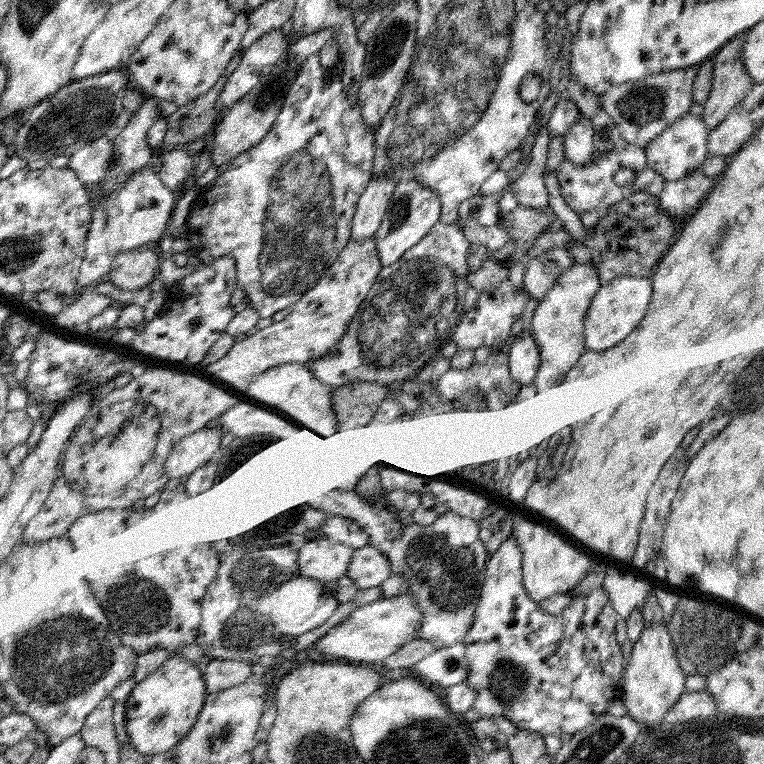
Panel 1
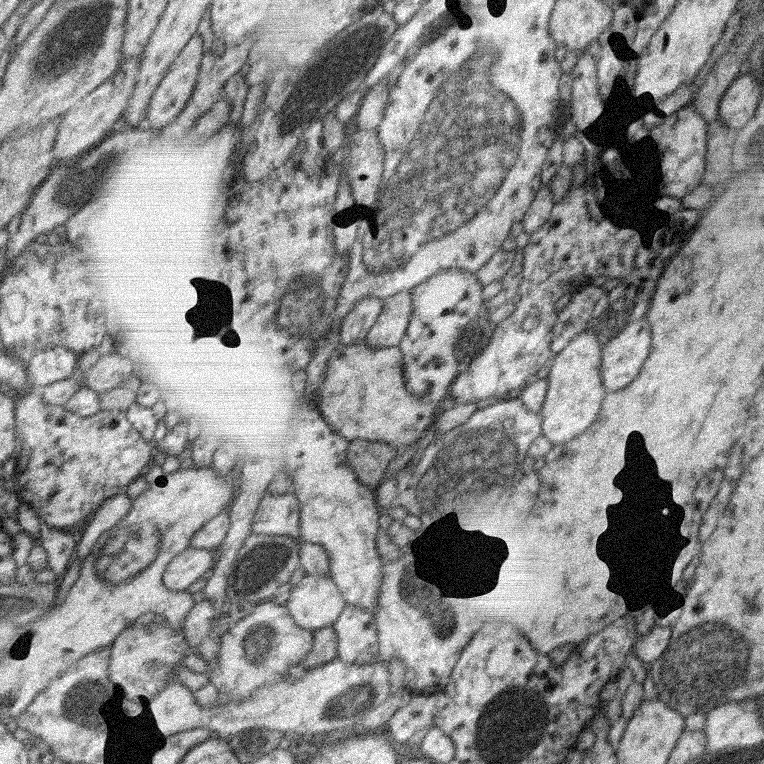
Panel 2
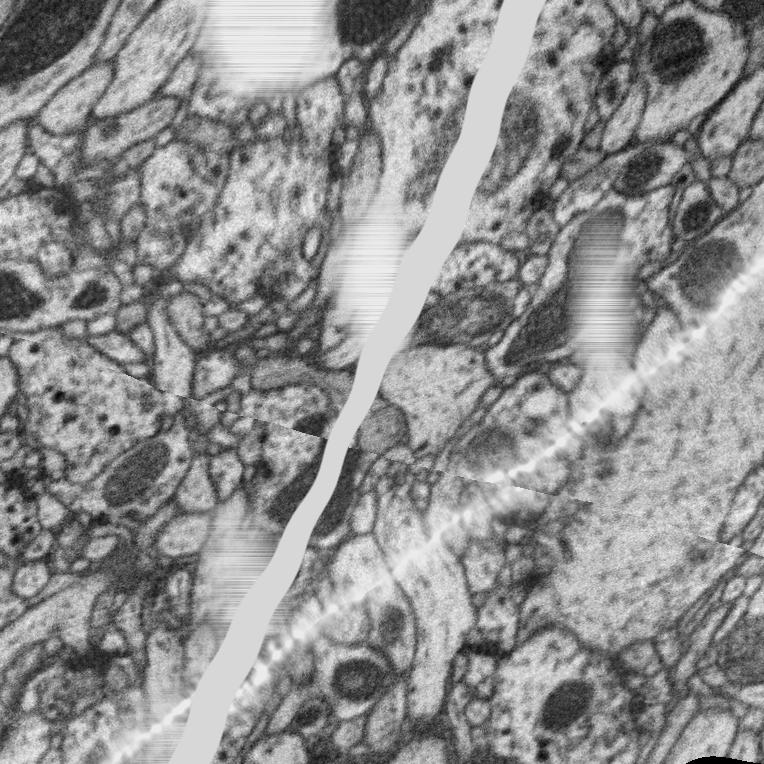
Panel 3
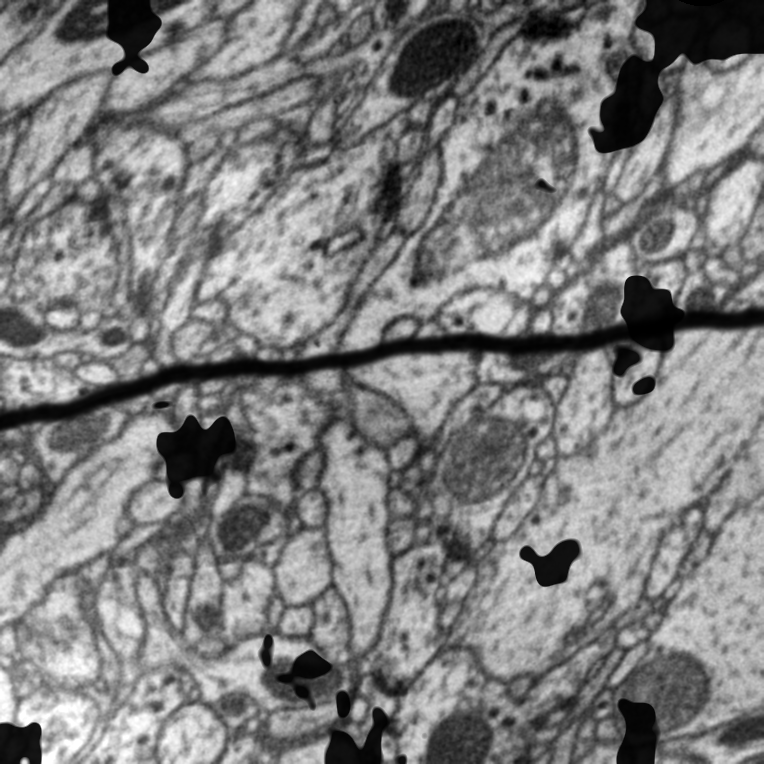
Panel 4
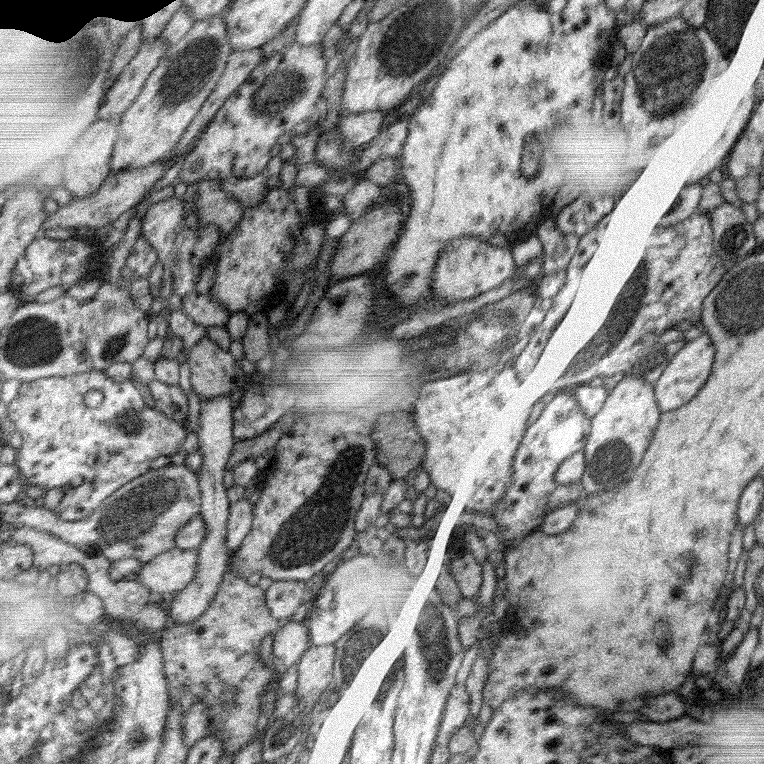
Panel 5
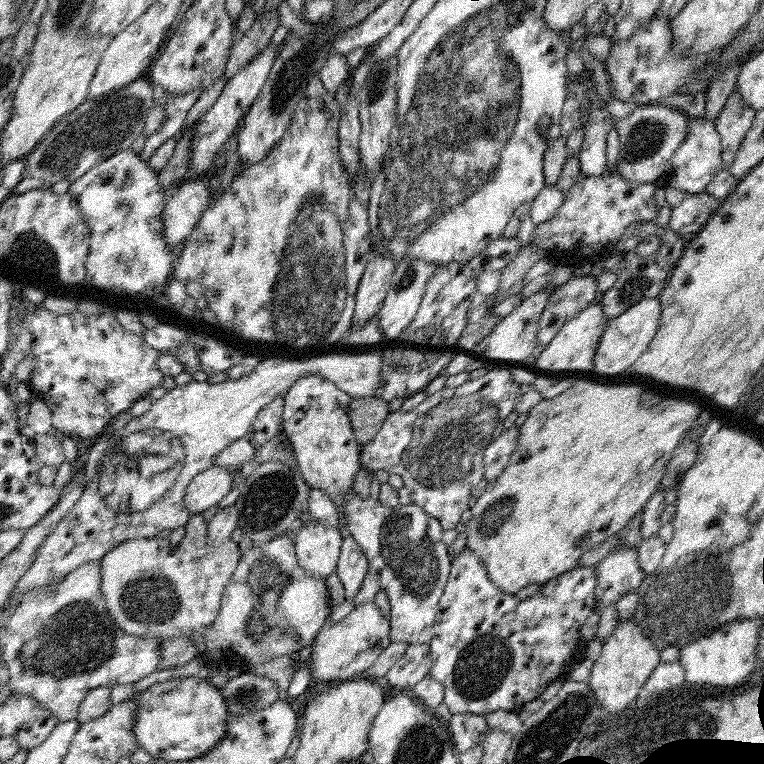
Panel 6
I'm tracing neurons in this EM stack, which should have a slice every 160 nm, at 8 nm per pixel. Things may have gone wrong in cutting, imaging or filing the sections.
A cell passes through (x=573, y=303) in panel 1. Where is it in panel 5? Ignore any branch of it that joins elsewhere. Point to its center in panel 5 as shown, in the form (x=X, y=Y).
(x=622, y=429)

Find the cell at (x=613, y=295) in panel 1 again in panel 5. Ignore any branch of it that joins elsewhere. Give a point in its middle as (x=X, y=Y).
(x=685, y=373)

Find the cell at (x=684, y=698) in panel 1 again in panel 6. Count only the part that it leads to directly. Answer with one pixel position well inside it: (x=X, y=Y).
(x=668, y=675)

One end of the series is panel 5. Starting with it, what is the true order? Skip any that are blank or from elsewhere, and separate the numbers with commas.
5, 3, 4, 2, 6, 1

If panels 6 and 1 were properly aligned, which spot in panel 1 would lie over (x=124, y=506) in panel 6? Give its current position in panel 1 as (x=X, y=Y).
(x=94, y=485)

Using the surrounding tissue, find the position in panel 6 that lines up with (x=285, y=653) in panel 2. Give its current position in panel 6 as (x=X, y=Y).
(x=287, y=604)

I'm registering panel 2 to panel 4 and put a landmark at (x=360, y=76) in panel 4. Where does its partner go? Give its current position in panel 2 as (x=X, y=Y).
(x=261, y=103)

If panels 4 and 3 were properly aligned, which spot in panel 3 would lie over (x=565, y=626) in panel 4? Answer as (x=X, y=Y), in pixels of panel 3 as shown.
(x=664, y=586)

